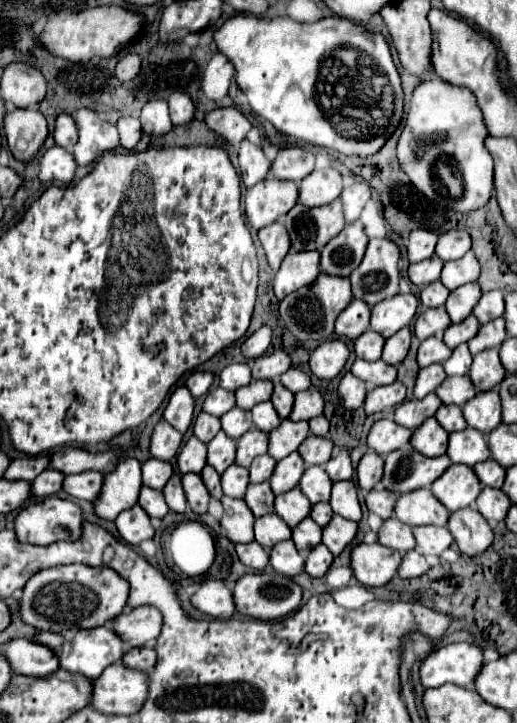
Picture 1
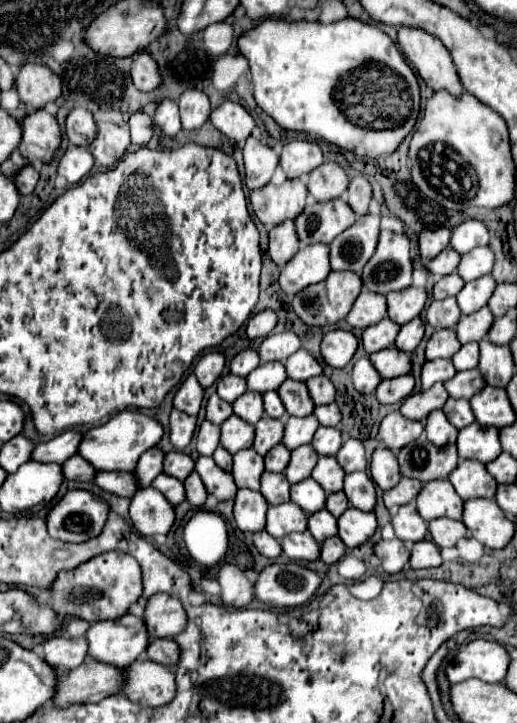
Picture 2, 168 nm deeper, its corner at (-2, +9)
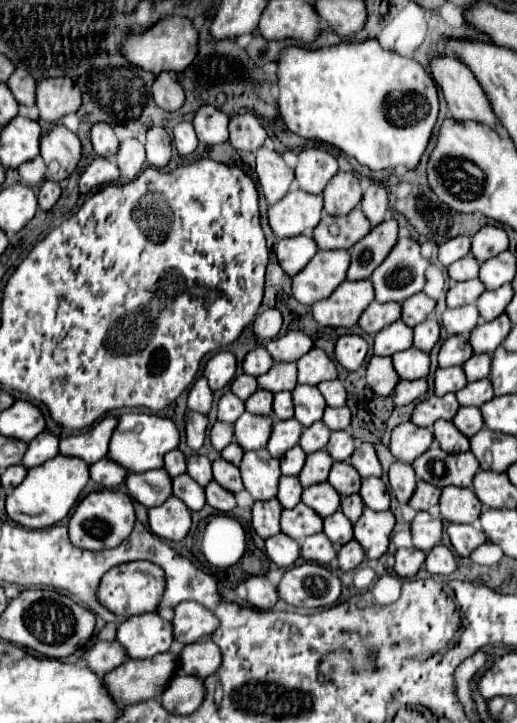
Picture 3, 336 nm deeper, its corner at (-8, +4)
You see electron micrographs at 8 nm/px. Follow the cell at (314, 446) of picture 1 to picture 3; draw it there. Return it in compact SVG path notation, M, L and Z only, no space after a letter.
M331 431L329 443L327 443L327 453L335 459L335 461L345 461L351 457L353 453L353 437L349 431Z

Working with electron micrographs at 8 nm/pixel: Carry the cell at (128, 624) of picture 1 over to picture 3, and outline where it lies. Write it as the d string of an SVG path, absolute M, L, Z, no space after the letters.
M181 601L173 611L173 637L179 643L193 643L219 627L219 621L213 619L213 613L195 601Z

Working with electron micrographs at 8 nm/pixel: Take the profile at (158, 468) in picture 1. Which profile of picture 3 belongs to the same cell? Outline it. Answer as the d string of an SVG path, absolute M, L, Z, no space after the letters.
M193 455L187 459L187 475L197 481L201 487L205 487L213 475L211 475L211 461L203 455Z

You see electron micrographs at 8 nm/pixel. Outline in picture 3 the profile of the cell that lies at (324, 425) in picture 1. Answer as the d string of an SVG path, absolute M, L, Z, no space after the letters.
M327 407L325 409L325 415L323 415L323 423L331 429L331 431L337 431L337 429L347 429L349 423L351 423L351 413L347 407Z

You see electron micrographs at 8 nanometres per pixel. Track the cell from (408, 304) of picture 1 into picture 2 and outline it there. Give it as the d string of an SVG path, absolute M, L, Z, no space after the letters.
M409 286L407 290L399 290L395 294L387 294L389 318L397 324L407 324L409 320L417 318L427 302L425 288Z

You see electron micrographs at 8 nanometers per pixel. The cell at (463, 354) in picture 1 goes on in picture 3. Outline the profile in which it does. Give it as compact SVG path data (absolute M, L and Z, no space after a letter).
M473 355L469 361L463 363L463 371L467 375L467 381L477 381L483 377L489 377L491 371L491 355Z

